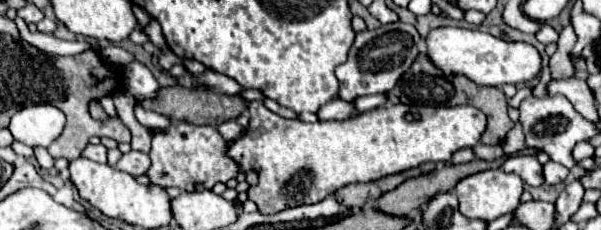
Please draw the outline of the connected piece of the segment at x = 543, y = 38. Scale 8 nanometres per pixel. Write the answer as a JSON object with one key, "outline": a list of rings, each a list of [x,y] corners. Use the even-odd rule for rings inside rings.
{"outline":[[[543,22],[543,24],[541,24],[541,28],[539,28],[539,32],[535,34],[535,38],[537,38],[541,44],[557,44],[559,34]]]}

